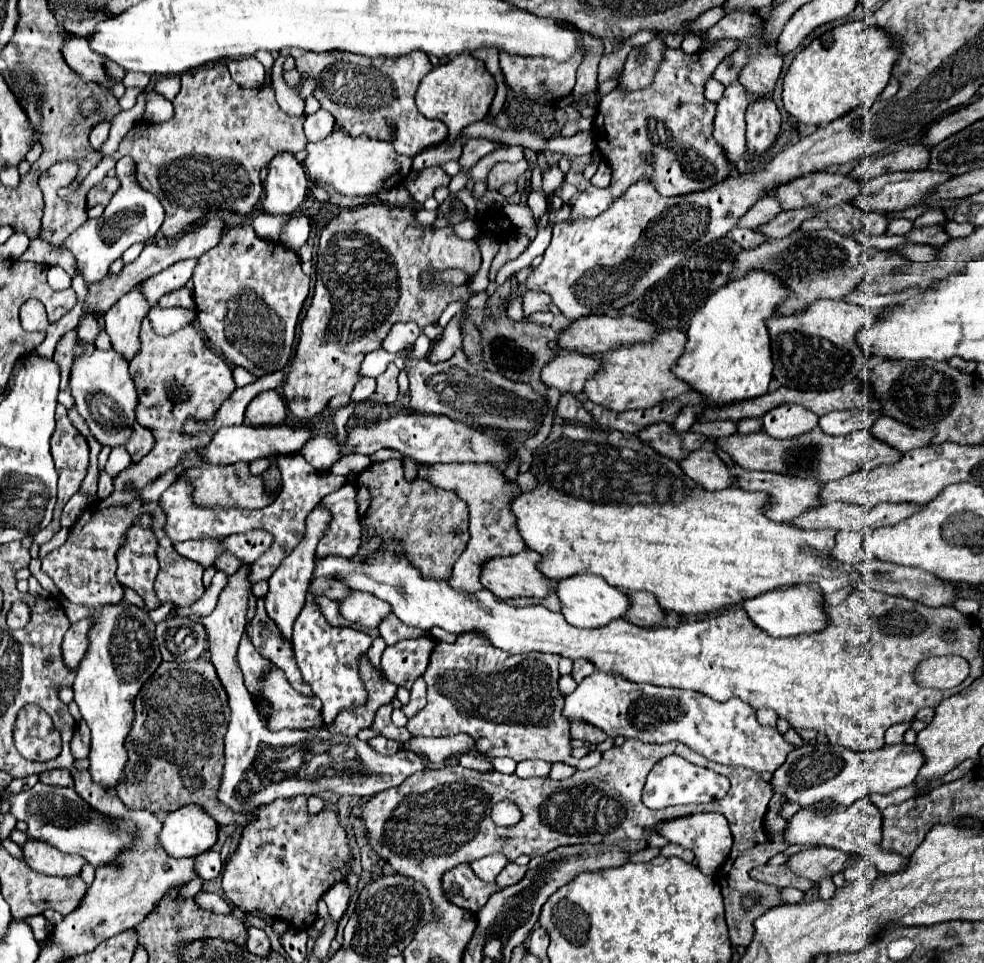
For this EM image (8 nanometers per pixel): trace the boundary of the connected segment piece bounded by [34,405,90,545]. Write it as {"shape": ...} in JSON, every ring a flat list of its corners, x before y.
{"shape":[[58,405,58,407,56,407,56,431,54,431,54,435,52,435,52,439,50,439,50,447,52,447,52,457,54,457,54,463,56,463,56,471,58,471,58,475,60,475,60,479,58,479,58,503,56,503,56,507,54,507,54,519,52,519,52,523,50,523,46,529,42,529,42,531,38,531,38,533,34,535,34,543,36,543,36,545,48,543,48,541,52,539,52,535,60,531,60,515,62,515,62,509,64,509,64,505,68,503,68,499,70,499,74,493,78,493,78,489,80,489,80,485,82,485,82,481,84,481,84,477,86,477,86,469,88,469,88,461,90,461,88,441,86,441,86,437,84,437,82,433,78,433,78,431,72,427,72,423,68,421,66,407,64,407,64,405]]}

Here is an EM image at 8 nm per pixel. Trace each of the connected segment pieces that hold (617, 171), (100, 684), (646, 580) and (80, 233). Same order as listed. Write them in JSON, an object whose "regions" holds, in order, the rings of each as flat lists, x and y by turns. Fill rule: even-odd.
{"regions":[[[726,39,726,41,720,41,714,49,698,51,692,55,686,55,682,49,668,49,664,53,664,61,654,77,654,83,648,89,642,89,636,93,620,93,618,89,614,89,606,97,602,97,592,131,594,131,594,141,596,141,598,153,612,167,612,183,606,189,584,191,582,201,580,201,580,197,576,199,570,219,572,217,596,217,596,215,604,213,616,199,620,199,620,195,626,193,626,189,632,183,636,183,642,177,651,179,660,195,686,195,692,191,708,189,714,183,718,183,730,175,732,167,726,161,724,151,712,139,712,123,714,123,714,115,716,115,716,103,710,103,704,97,704,85,712,77,718,63,736,49,736,43,738,41,734,41,734,39],[647,156,655,156,655,158,651,158,650,163,646,163]],[[124,603,102,609,90,631,90,647,78,665,78,675,72,689,82,719,92,733,88,773,92,775,94,783,102,783,102,787,108,787,108,791,116,791,116,787,124,783,124,763,128,763,124,739,132,729,132,703,140,687,152,677,160,663,162,657,154,637,154,621,150,621,142,609]],[[572,393,560,395,552,433,534,451,532,473,538,477,540,485,530,493,522,493,512,503,522,539,528,549,544,557,540,571,546,577,566,579,580,573,600,575,612,587,648,591,656,595,662,609,686,615,708,615,760,593,792,585,814,583,820,587,820,593,826,595,844,587,854,587,860,579,860,575,840,571,840,563,828,555,832,543,836,543,836,531,798,529,792,523,770,521,766,515,772,505,770,495,750,493,740,487,704,491,704,487,692,483,692,479,680,471,680,463,666,459,650,445,644,445,636,435,588,431,580,425,564,427,564,421,596,425,592,415]],[[122,157,116,163,116,177,120,179,122,187,112,197,110,205,104,209,104,215,98,219,88,219,82,227,78,227,62,245,74,253,78,259,78,267,82,271,86,289,92,283,100,283,108,273,108,267,132,245,132,243,148,243,156,237,162,221,164,221,164,207,162,203,142,187,138,187,134,179,134,163,128,157]]]}

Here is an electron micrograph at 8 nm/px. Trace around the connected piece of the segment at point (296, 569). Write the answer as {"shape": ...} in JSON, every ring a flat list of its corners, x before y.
{"shape":[[314,507,310,511,310,515,306,517,306,535,304,535,304,539,298,543,298,547,288,557,284,557,280,567,268,579,270,591,266,595,266,611,268,611,270,619,280,627,280,631,284,633,286,639,290,639,294,619,298,617,298,613,304,607,304,595,306,595,306,589,308,589,308,583,310,583,310,577,312,577,312,571,314,571,316,545,324,537,324,531,328,529,330,521,332,521,332,513,328,511,328,507]]}

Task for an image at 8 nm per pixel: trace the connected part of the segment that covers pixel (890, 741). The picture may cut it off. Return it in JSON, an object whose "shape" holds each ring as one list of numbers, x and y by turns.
{"shape":[[900,723,900,725,892,725,888,731,886,731,886,745,898,745,904,737,904,733,910,729,908,727,910,723]]}

